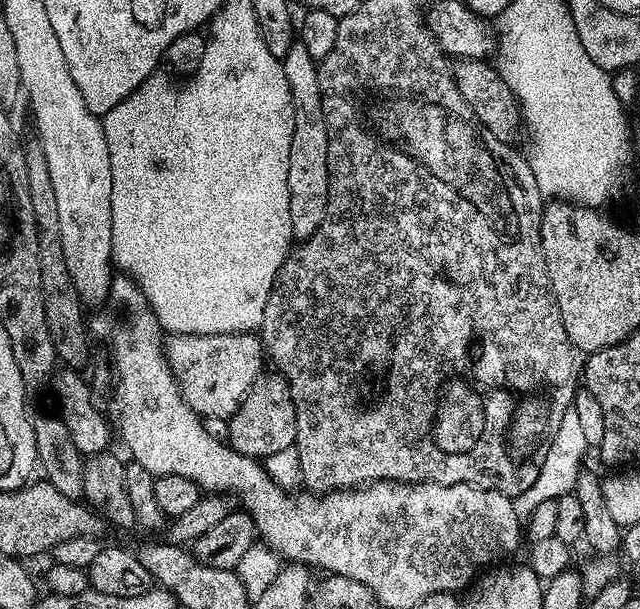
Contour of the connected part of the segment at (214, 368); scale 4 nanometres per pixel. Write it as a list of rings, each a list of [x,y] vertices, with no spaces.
[[[174,333],[164,338],[165,358],[177,380],[181,397],[202,418],[212,417],[229,420],[239,411],[243,399],[262,376],[261,364],[266,364],[267,354],[262,346],[261,338],[252,333],[216,333],[215,335],[187,335]]]

